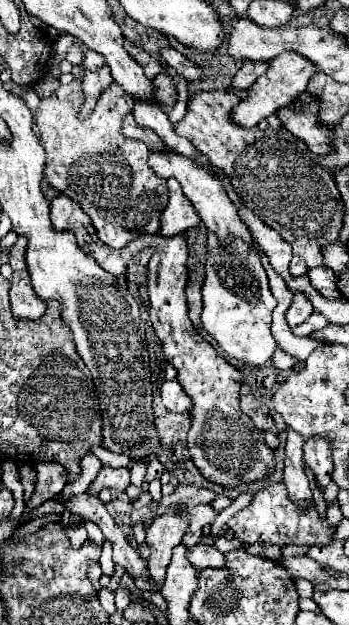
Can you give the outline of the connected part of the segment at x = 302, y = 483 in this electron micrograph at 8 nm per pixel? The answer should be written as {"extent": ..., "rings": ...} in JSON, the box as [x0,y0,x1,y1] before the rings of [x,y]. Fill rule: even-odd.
{"extent":[284,428,312,504],"rings":[[[288,428],[288,446],[286,446],[286,468],[284,468],[284,486],[288,490],[288,498],[292,502],[308,502],[312,504],[312,490],[308,486],[308,478],[304,472],[302,460],[302,446],[304,438]]]}

